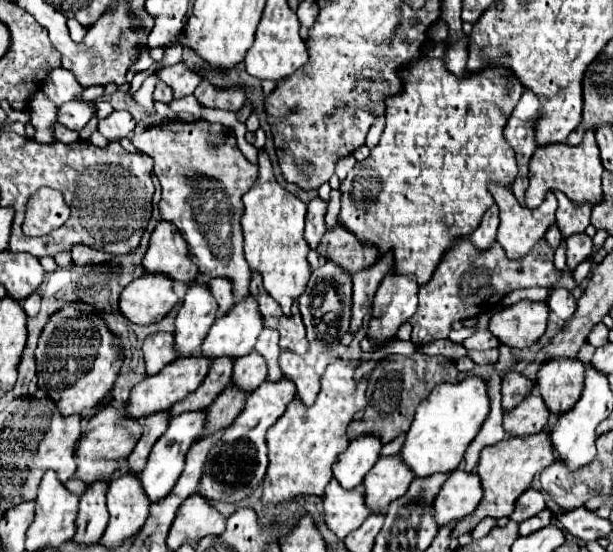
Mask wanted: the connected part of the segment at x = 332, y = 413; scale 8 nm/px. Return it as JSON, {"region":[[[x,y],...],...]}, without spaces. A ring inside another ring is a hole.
{"region":[[[370,316],[364,320],[364,324],[356,330],[348,350],[350,350],[350,356],[348,358],[338,358],[334,364],[330,364],[322,376],[322,388],[320,388],[320,394],[314,402],[314,406],[306,406],[304,402],[300,400],[292,400],[286,408],[286,412],[282,414],[282,418],[268,430],[268,458],[270,458],[270,464],[268,464],[268,472],[264,476],[264,496],[262,496],[262,502],[264,504],[278,504],[282,500],[290,500],[298,494],[314,494],[314,496],[322,496],[324,494],[324,488],[326,484],[332,480],[332,464],[336,460],[336,456],[340,452],[344,452],[350,444],[348,440],[348,434],[346,434],[346,428],[348,424],[354,420],[356,412],[364,410],[366,408],[366,380],[368,376],[360,378],[358,382],[354,380],[354,374],[356,370],[362,366],[362,348],[360,348],[360,342],[364,338],[368,338],[368,322],[370,322]]]}

